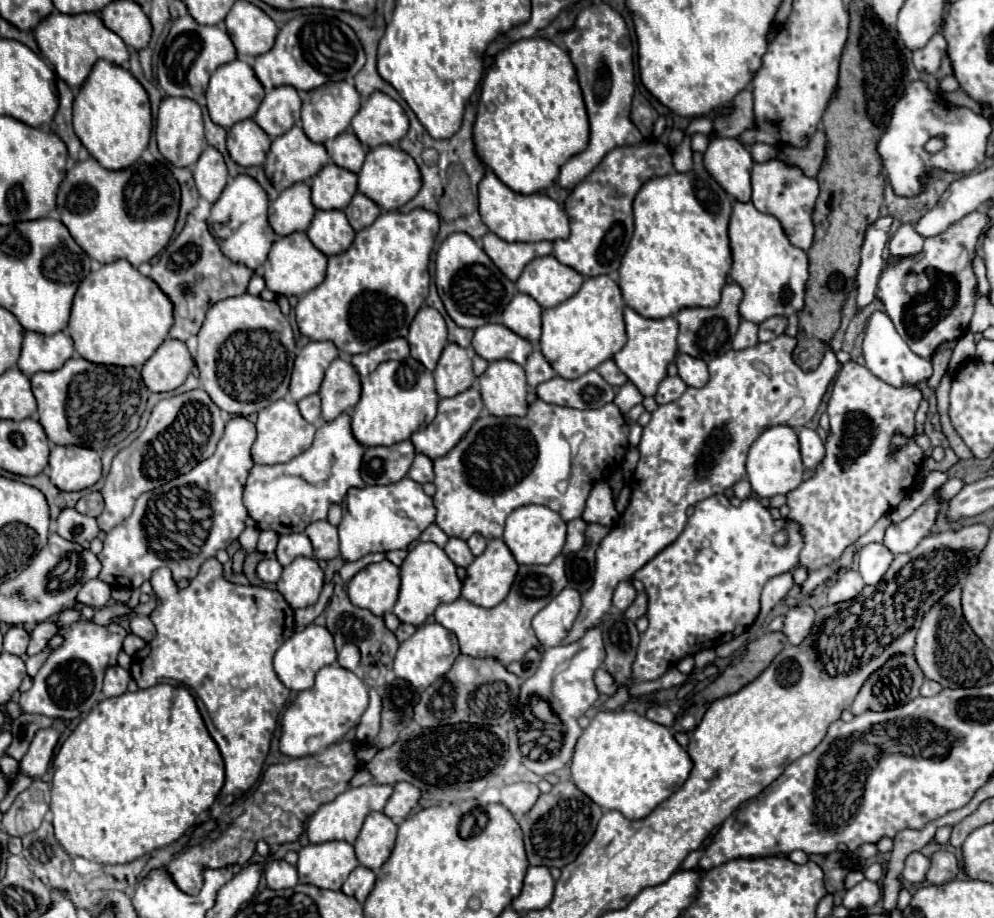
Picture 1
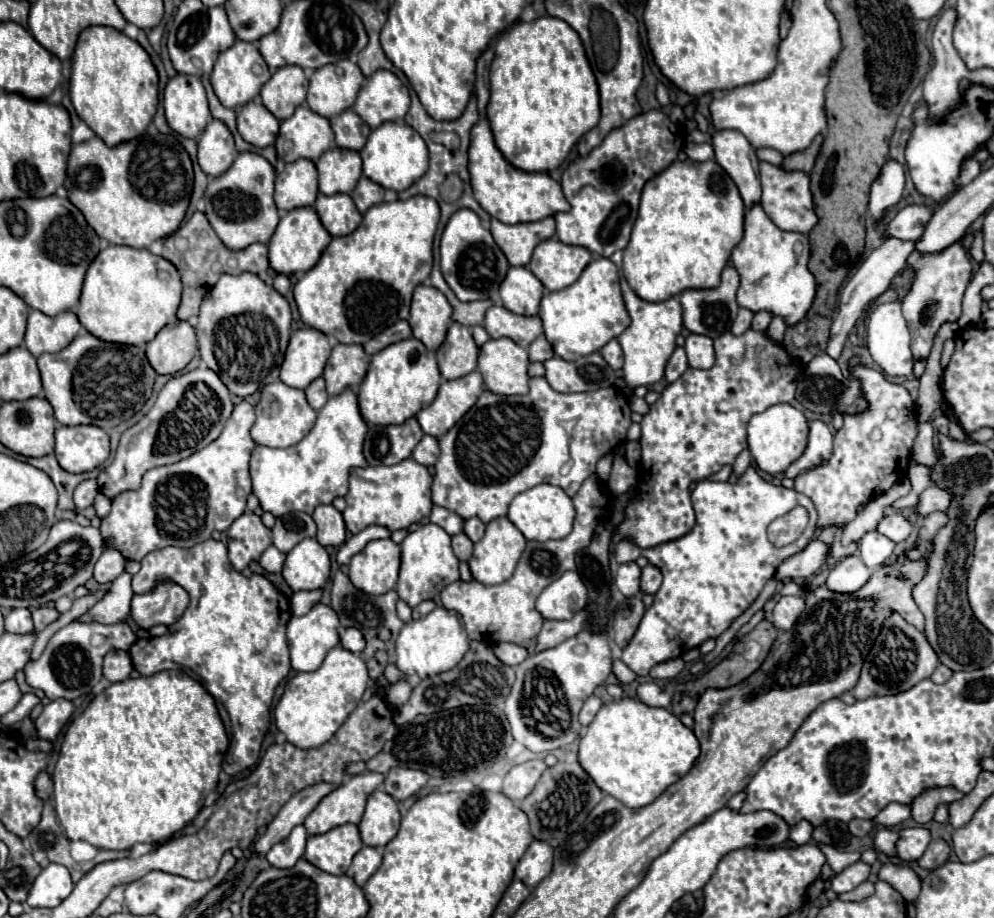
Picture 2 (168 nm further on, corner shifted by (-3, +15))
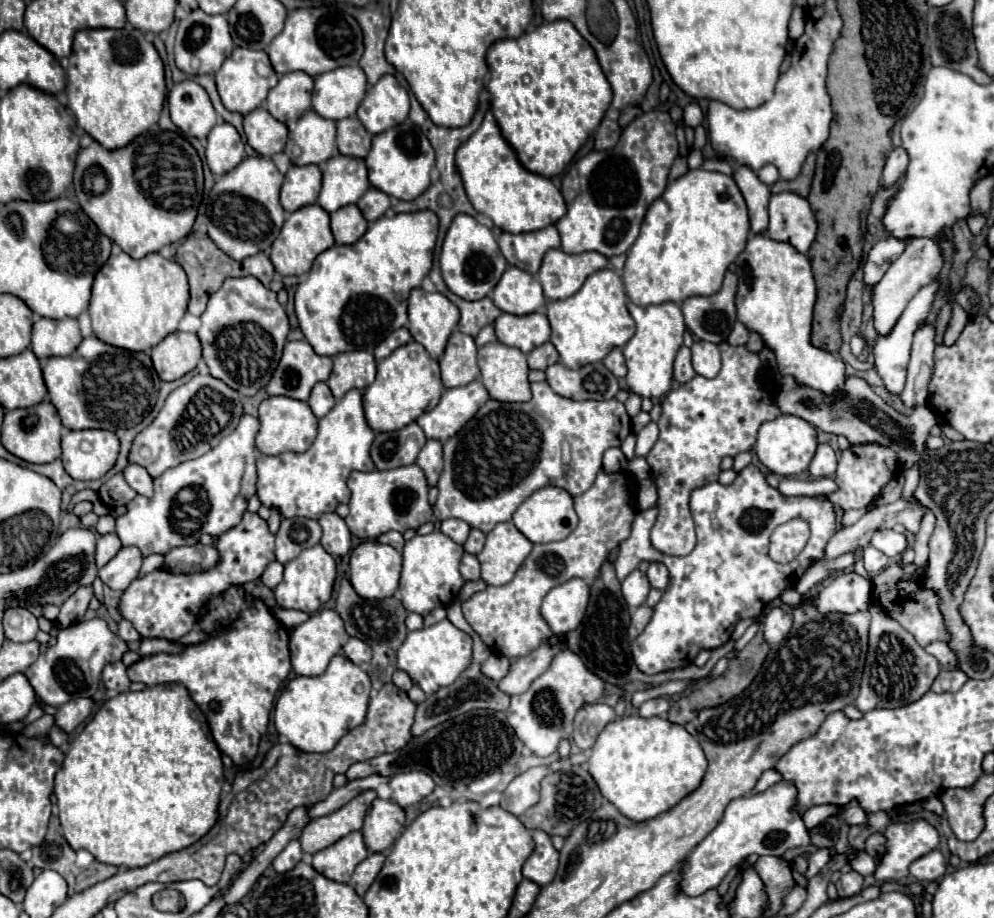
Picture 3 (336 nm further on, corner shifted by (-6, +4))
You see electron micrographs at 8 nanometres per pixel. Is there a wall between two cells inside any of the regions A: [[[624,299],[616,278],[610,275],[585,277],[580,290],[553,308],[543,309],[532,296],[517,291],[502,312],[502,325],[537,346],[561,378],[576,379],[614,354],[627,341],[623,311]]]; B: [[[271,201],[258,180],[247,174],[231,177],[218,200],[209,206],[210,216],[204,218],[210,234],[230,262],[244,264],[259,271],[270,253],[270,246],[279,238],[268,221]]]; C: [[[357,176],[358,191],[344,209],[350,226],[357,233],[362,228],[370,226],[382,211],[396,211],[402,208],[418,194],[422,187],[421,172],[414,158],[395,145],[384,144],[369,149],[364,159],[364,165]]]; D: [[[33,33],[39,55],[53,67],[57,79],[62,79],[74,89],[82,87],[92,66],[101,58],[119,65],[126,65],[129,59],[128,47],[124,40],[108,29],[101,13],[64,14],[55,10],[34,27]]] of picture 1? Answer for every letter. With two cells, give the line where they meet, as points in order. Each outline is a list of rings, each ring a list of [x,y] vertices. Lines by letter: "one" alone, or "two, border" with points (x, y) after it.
A: two, border (543, 309), (541, 312), (541, 332), (537, 346)
B: one
C: two, border (358, 191), (367, 195), (383, 210)
D: one

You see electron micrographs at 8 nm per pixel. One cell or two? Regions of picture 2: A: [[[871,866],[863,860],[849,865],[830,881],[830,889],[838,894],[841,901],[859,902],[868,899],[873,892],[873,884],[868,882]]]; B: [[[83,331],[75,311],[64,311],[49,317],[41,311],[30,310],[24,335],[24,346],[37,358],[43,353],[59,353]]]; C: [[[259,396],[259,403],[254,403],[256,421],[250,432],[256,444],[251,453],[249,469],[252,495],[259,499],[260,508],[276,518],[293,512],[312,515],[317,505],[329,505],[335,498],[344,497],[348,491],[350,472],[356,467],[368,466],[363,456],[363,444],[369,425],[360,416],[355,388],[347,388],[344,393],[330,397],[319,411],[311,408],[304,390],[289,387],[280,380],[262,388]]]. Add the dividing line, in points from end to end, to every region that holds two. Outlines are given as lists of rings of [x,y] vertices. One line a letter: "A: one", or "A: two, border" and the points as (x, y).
A: two, border (867, 882), (861, 882), (851, 890), (838, 894)
B: one
C: two, border (318, 411), (308, 433), (295, 444), (286, 447), (256, 444)

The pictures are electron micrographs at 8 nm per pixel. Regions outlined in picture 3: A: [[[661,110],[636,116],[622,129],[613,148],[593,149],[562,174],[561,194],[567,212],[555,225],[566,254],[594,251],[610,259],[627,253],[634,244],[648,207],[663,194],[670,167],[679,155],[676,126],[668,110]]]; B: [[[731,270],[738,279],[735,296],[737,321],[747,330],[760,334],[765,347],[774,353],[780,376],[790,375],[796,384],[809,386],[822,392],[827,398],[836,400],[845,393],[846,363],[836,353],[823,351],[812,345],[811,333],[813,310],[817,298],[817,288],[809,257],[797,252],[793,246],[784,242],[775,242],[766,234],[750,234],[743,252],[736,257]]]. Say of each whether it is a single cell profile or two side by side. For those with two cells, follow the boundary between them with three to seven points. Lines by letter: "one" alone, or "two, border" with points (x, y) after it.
A: one
B: one

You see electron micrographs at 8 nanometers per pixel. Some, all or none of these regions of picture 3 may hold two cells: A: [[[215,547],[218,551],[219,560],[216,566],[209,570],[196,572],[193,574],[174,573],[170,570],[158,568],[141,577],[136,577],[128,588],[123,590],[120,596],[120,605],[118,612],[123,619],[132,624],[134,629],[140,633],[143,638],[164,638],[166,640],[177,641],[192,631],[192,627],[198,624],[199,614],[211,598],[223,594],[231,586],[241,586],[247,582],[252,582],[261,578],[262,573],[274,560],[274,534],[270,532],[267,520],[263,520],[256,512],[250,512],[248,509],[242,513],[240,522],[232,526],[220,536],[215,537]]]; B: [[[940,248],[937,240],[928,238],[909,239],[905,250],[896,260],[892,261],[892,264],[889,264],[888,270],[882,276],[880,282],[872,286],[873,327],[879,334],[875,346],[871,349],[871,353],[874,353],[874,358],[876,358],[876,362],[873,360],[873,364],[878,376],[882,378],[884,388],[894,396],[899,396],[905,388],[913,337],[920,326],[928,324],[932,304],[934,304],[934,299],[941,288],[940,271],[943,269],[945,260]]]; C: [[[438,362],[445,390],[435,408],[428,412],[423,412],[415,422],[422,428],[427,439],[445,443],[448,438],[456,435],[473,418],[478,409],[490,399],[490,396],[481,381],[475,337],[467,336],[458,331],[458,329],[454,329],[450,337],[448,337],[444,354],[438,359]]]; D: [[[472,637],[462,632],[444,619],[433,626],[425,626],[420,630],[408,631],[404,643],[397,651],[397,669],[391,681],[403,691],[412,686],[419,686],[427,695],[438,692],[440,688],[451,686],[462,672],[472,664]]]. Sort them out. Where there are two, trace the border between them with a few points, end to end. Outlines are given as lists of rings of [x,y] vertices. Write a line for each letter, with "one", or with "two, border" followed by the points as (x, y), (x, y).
A: one
B: two, border (939, 278), (934, 278), (925, 284), (909, 300), (893, 328), (886, 335), (879, 337)
C: two, border (480, 379), (476, 378), (464, 385), (445, 388)
D: two, border (397, 669), (403, 669), (414, 685)

